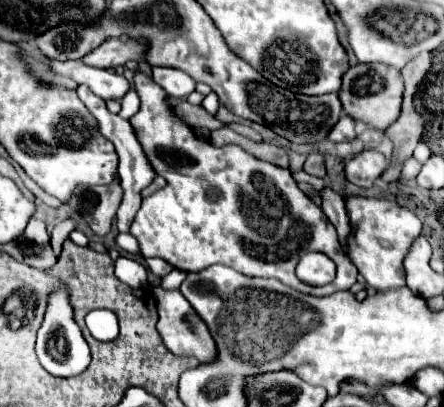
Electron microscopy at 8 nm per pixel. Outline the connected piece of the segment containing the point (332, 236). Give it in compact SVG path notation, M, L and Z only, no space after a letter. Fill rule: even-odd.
M136 71L134 87L142 99L142 107L132 117L132 127L138 135L138 141L154 167L156 175L162 176L170 183L170 185L166 183L164 189L142 199L142 207L138 209L134 223L130 227L130 233L136 237L136 241L140 245L140 253L144 257L154 257L158 251L160 259L164 259L182 271L202 271L214 263L222 263L222 265L234 267L236 271L250 275L250 277L276 277L282 283L286 283L288 287L294 287L302 293L310 293L316 297L324 297L324 295L332 295L336 291L350 289L356 283L358 271L352 265L352 261L346 257L346 253L338 241L334 225L326 219L322 209L318 205L314 205L310 201L310 197L306 197L298 189L298 185L292 179L288 169L276 167L266 161L258 161L256 157L248 155L244 149L240 149L236 145L214 147L210 141L200 141L194 135L194 131L188 125L180 123L180 119L172 113L172 107L166 103L166 93L154 83L152 77L146 77L142 71ZM306 251L320 251L336 263L336 279L332 283L328 283L324 287L312 287L312 285L302 283L296 277L296 273L294 273L296 263Z

